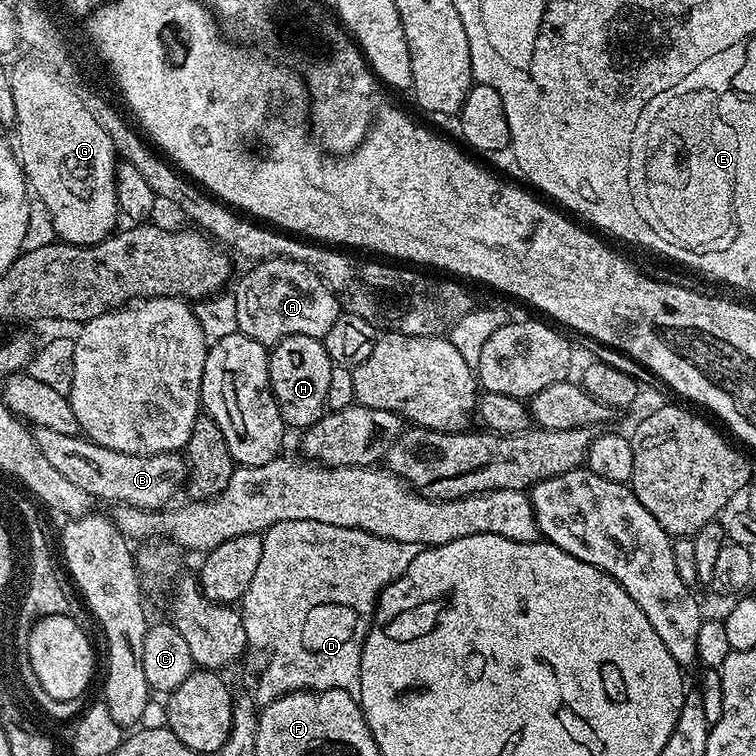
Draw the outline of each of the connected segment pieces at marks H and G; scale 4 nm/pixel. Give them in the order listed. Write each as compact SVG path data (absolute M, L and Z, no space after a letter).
M294 334L271 345L268 353L270 390L289 429L309 428L324 417L328 408L327 390L332 367L330 354L326 354L326 346L323 340L318 338L310 338L306 334Z
M42 62L36 64L12 64L10 68L10 79L12 82L12 89L14 90L14 114L16 115L16 122L14 131L16 131L16 140L14 136L14 151L20 162L20 169L24 172L24 179L31 191L38 199L44 203L46 211L52 215L52 228L57 232L59 239L66 244L79 244L87 246L90 244L97 244L106 239L107 236L113 235L114 229L117 227L116 220L120 216L120 207L118 206L118 198L116 197L116 170L118 167L118 155L116 148L112 145L110 136L106 131L102 130L87 113L82 104L81 99L76 95L68 92L67 88L61 87L59 83L52 80L51 76L45 72L46 66Z

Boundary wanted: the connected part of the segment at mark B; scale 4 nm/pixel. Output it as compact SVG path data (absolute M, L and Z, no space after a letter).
M37 427L34 435L42 458L63 474L78 490L86 490L90 498L109 500L112 506L128 504L131 508L160 510L173 503L172 495L181 491L186 479L186 460L180 452L163 452L153 456L131 456L118 450L98 446L83 435L67 436L55 429Z

